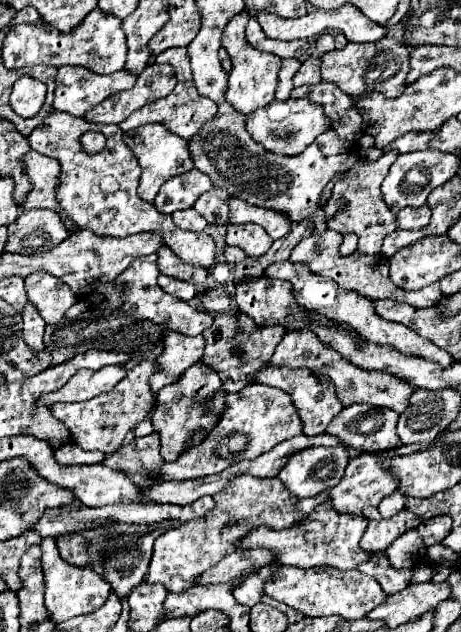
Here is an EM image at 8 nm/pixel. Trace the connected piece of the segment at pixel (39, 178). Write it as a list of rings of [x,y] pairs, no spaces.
[[[35,150],[27,152],[21,162],[25,164],[25,174],[31,180],[31,192],[25,198],[25,204],[21,206],[23,210],[33,210],[33,208],[47,208],[47,210],[55,210],[61,214],[61,220],[65,222],[65,226],[75,232],[67,220],[67,216],[63,214],[61,206],[57,204],[55,198],[55,188],[57,188],[57,176],[59,176],[59,162],[43,156]]]

